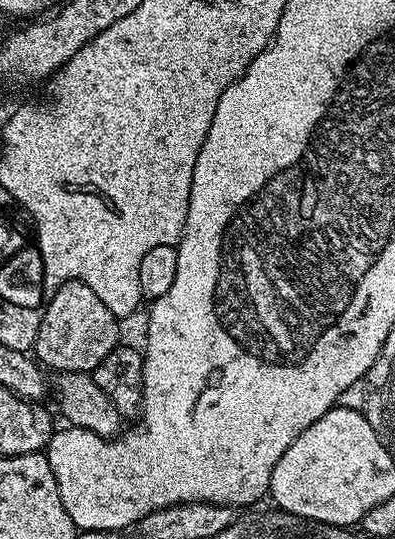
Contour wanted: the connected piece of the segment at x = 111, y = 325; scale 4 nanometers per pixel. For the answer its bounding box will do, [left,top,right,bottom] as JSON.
[33,281,120,373]

